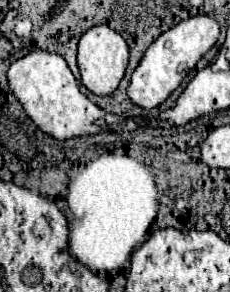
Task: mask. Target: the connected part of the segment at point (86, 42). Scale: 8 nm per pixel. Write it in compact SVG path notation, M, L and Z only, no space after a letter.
M96 25L88 29L78 41L78 67L82 85L94 95L112 95L124 77L128 57L128 45L120 33L116 33L108 25Z

